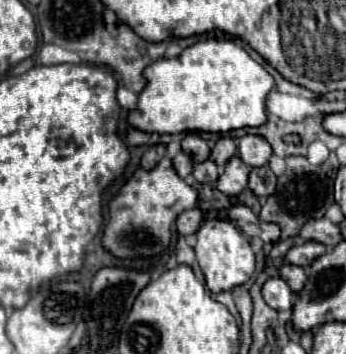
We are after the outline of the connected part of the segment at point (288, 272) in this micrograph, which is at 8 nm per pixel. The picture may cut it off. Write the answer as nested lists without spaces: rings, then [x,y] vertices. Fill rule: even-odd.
[[[282,262],[280,268],[278,268],[278,272],[280,272],[280,278],[292,288],[292,292],[298,292],[298,290],[304,288],[304,284],[306,284],[306,272],[304,272],[304,268]]]

